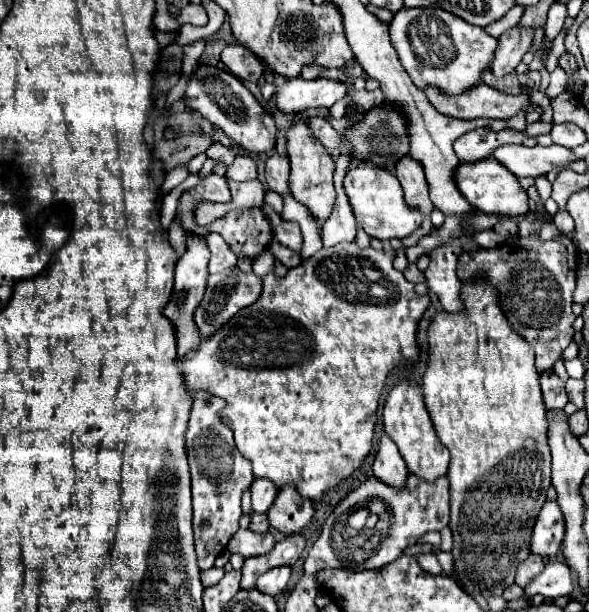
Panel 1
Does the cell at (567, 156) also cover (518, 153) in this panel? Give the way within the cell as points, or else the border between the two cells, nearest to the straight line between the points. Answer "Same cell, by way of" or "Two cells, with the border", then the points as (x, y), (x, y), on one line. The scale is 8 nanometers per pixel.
Same cell, by way of (542, 154)

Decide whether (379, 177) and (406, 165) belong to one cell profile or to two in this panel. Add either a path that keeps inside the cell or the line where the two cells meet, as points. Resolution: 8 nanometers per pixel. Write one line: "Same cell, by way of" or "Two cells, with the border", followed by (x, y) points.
Two cells, with the border (392, 168), (393, 171), (396, 173), (398, 180), (400, 181), (407, 203), (410, 206), (416, 207), (421, 212), (421, 215), (423, 217)

